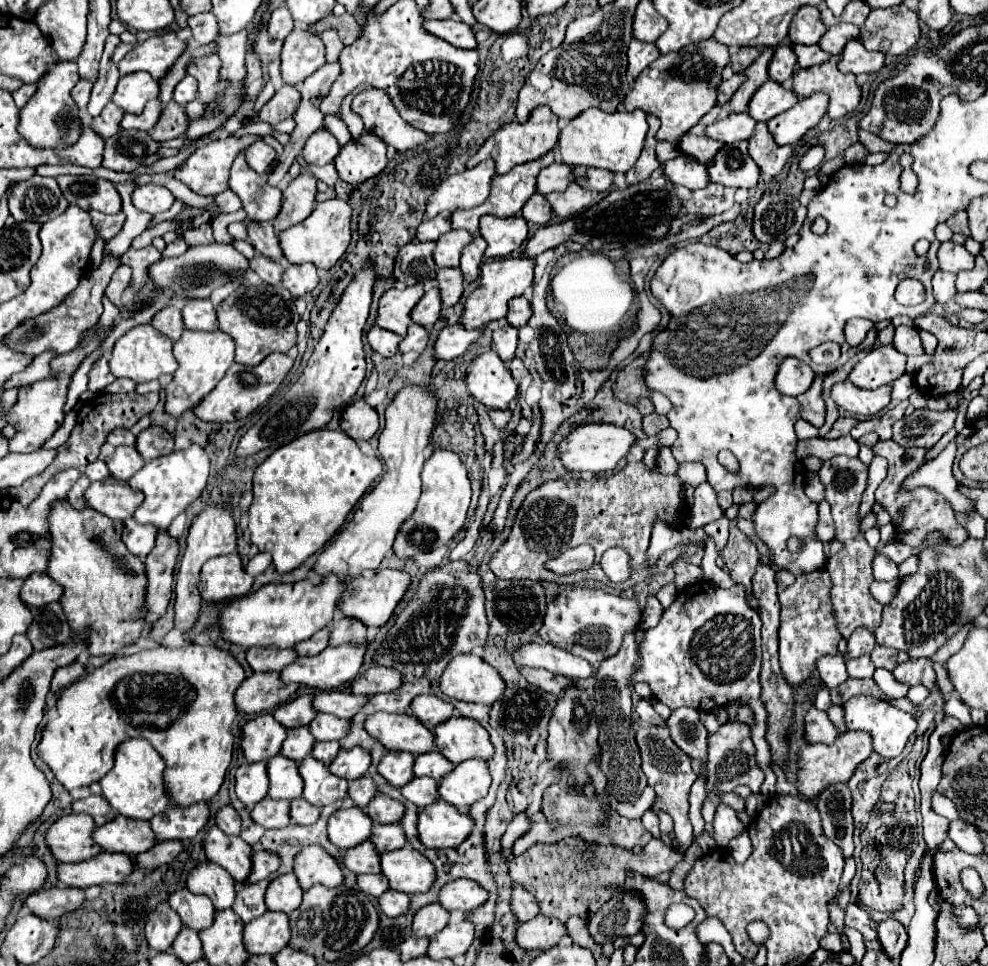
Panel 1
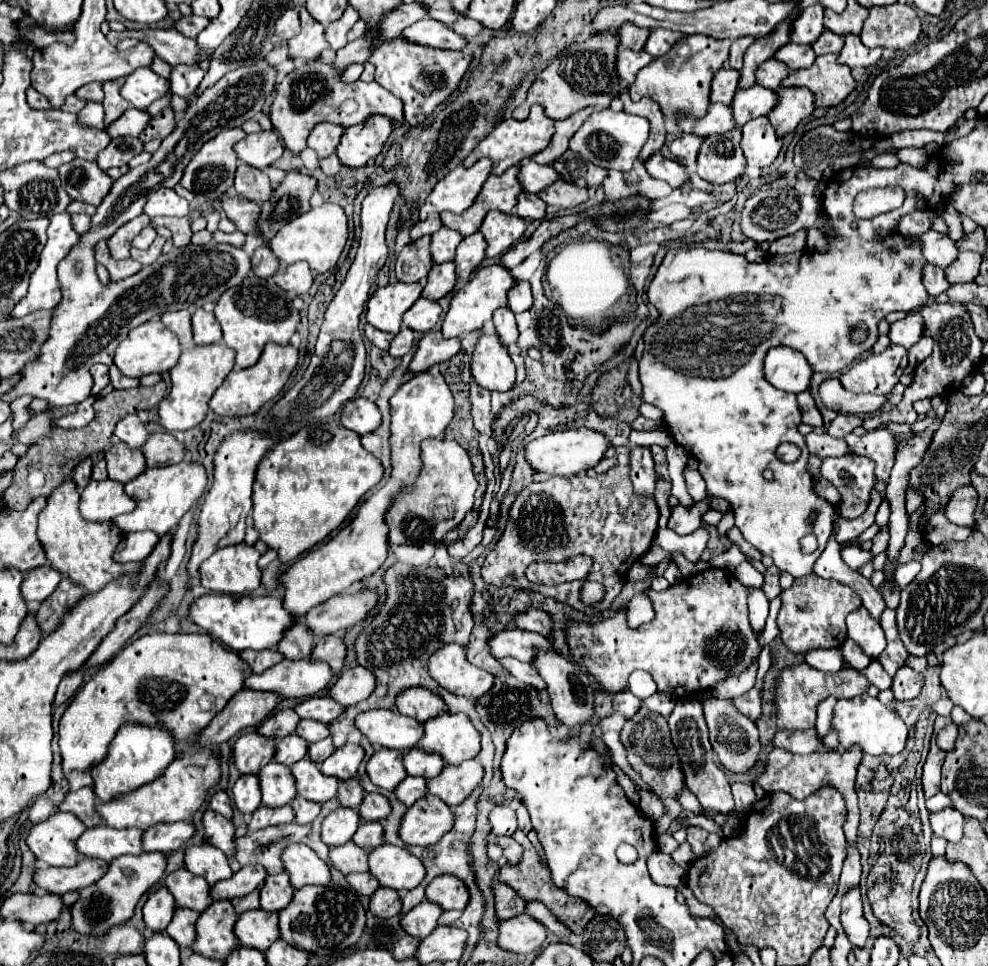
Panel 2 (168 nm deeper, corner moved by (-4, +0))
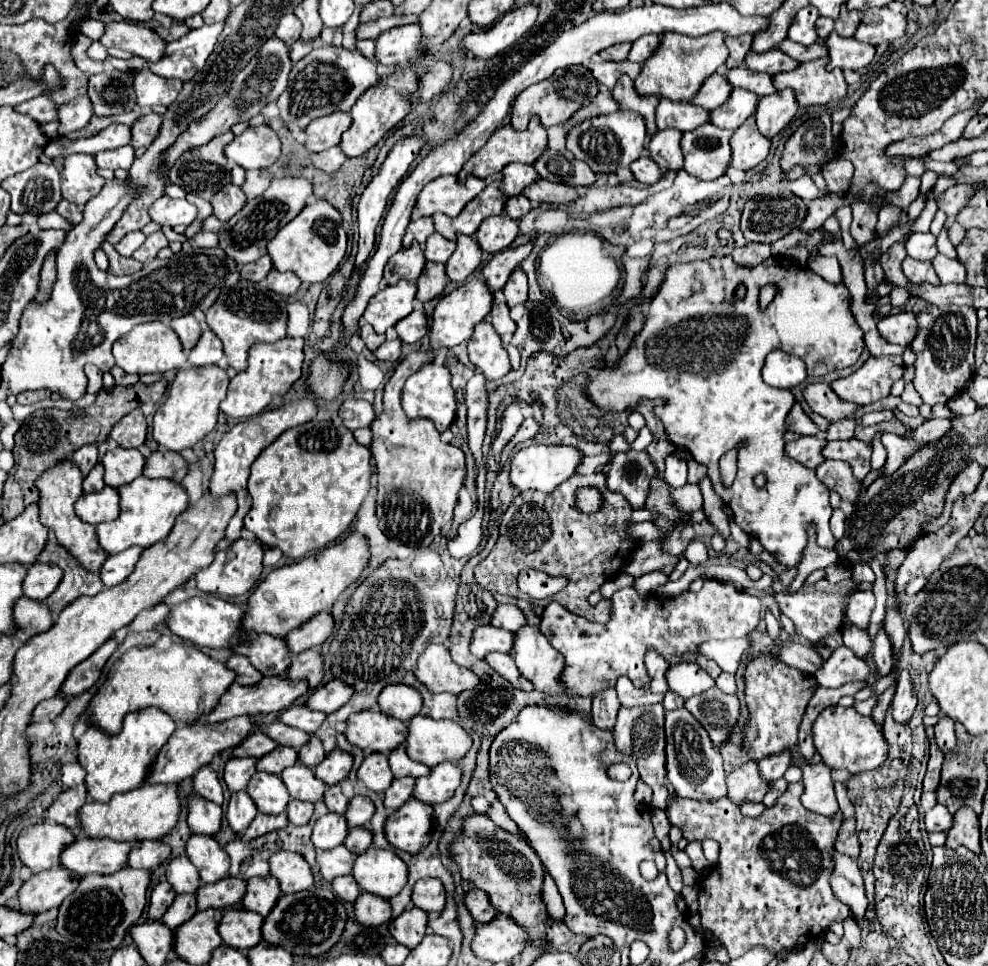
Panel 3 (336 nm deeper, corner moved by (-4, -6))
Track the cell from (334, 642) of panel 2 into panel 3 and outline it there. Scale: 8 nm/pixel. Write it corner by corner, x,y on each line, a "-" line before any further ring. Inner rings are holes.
303,651
299,655
295,655
291,659
291,665
289,669
285,671
285,677
289,677
291,681
295,679
305,679
309,683
309,689
317,689
317,685
321,683
323,679
323,659
321,659
321,653
319,651

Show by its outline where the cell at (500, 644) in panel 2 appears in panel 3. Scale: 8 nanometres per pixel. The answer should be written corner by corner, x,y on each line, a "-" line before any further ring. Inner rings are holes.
481,625
473,631
469,649
477,659
483,659
487,653
493,653
493,651
511,653
513,641
515,641
515,635
505,629
497,629
493,625

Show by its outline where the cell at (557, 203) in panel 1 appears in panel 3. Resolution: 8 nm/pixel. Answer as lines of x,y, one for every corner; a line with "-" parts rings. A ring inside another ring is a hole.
537,179
533,185
529,185
523,195
533,203
533,205
541,205
541,203
551,203
551,205
567,205
569,201
577,199
577,193
573,191
573,187
565,185
565,183
551,183
545,179

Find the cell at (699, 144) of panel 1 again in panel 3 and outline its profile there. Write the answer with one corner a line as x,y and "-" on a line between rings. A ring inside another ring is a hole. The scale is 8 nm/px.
677,129
659,130
649,139
650,157
660,166
669,169
681,169
683,167
683,155
681,155
681,131

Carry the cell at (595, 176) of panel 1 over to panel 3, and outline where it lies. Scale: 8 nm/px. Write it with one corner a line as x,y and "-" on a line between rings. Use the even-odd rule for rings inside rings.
545,149
543,155
533,163
539,177
547,181
561,181
567,185
589,187
595,183
595,173
583,161
575,159
567,149

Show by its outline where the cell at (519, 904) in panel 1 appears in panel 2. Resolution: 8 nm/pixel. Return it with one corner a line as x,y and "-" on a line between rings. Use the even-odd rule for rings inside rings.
497,881
495,883
495,907
497,907
497,919
513,919
513,915
525,913
525,899
513,891
513,887

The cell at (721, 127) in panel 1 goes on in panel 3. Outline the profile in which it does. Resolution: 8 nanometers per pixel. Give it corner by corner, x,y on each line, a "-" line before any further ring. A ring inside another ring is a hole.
663,97
657,105
655,121
657,121
657,129
673,127
679,131
693,131
695,127
709,121
709,111
689,103
681,105
679,101
669,101

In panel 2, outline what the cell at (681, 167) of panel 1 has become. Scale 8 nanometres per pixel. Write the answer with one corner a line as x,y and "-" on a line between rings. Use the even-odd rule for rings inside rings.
661,153
651,155
645,161
645,169
649,171
651,177
655,179
663,179
667,181
671,187
681,187
689,181
689,173
685,167
681,167
681,163
677,163
675,159
665,159

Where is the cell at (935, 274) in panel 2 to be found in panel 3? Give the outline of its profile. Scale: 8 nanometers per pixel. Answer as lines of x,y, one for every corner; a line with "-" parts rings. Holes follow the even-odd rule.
905,257
905,261
901,263
903,267
903,273
909,281
913,283
939,283
939,277
933,269
933,265
929,261
917,261
917,259
911,259
911,257

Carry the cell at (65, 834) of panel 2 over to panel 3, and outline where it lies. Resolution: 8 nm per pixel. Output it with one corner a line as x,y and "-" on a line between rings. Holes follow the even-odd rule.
35,823
25,827
17,837
17,853
23,865
33,873
59,865
59,853
73,843
73,835
63,825

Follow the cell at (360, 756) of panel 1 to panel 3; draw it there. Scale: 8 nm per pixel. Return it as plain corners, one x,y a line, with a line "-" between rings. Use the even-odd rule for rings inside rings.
333,749
327,753
327,757
315,767
315,777
325,781
327,785
337,785
341,779
345,779
351,771
353,757
347,751

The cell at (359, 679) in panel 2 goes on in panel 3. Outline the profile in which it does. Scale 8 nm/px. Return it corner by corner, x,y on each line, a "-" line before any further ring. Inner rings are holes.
333,679
321,687
317,687
305,701
305,705
309,709
315,711
323,711
323,713
333,713
337,711
341,705
345,705
349,701
349,697
353,695
353,689
349,689
343,681

